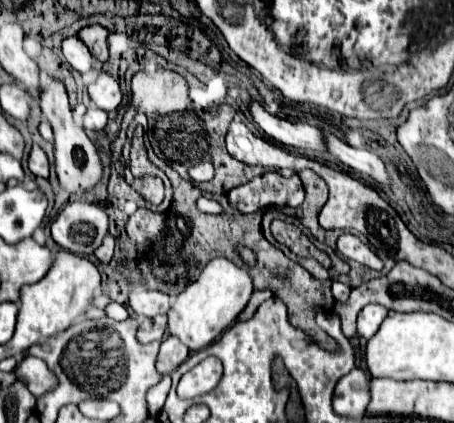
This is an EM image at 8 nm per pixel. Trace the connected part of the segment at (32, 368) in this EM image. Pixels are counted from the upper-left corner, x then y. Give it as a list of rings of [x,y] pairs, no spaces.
[[[26,357],[20,363],[16,375],[26,381],[26,385],[34,397],[40,397],[42,393],[50,393],[58,383],[54,373],[50,373],[48,365],[38,357]]]

